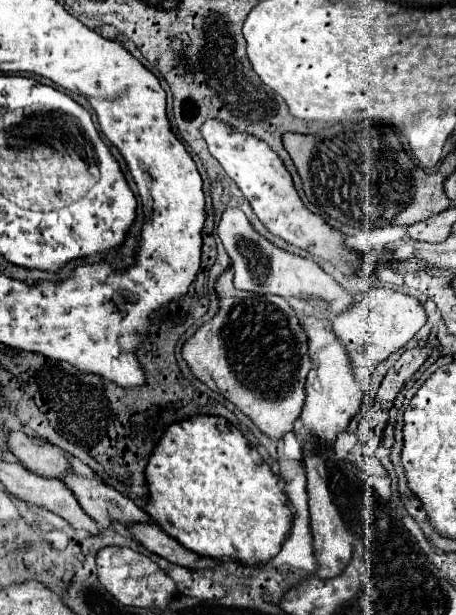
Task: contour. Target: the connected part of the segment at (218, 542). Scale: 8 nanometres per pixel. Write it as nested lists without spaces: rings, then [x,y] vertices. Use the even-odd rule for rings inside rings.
[[[199,415],[173,423],[165,429],[161,443],[153,449],[145,469],[149,499],[145,511],[173,539],[197,555],[211,559],[231,559],[245,567],[259,567],[275,559],[293,527],[293,511],[287,505],[287,495],[279,487],[279,479],[263,461],[255,447],[247,443],[241,431],[223,417]]]

